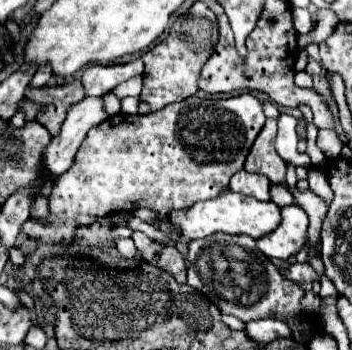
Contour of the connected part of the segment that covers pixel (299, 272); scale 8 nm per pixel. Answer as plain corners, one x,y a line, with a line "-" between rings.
294,263
294,265
286,267
286,269
282,271
282,275
284,275
286,279
294,281
294,283
302,283
302,281
314,283
314,281
320,281
320,275
318,275
308,263

